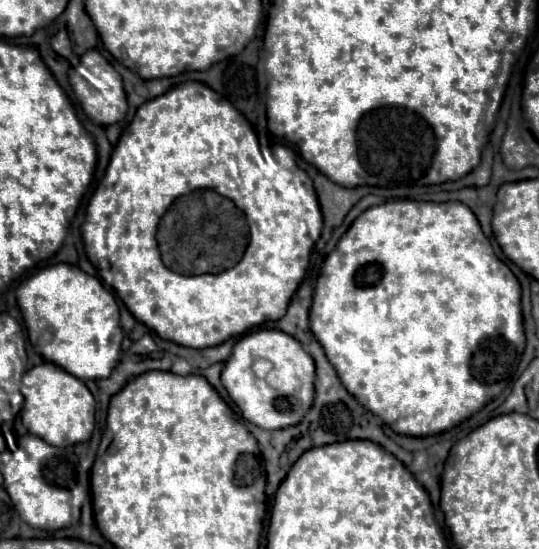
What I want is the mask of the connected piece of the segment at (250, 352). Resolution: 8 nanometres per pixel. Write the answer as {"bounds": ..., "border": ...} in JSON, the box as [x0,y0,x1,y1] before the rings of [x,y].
{"bounds":[222,329,314,429],"border":[[[260,329],[240,337],[232,349],[232,357],[226,361],[222,371],[222,385],[226,387],[232,401],[240,407],[242,417],[262,429],[284,429],[302,421],[314,401],[314,373],[306,369],[306,379],[298,389],[278,387],[270,389],[264,381],[264,391],[260,389],[260,379],[256,377],[252,365],[258,359],[266,359],[272,365],[314,365],[314,359],[302,349],[302,345],[288,333],[278,329]]]}

